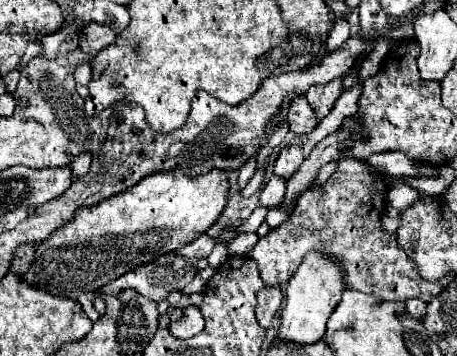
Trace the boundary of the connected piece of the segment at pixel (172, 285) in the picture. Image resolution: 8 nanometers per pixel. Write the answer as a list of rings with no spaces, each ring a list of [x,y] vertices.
[[[203,233],[197,241],[193,241],[193,243],[187,245],[185,253],[165,253],[165,255],[157,257],[155,261],[145,263],[145,265],[141,265],[141,267],[137,267],[137,269],[133,269],[133,271],[129,271],[129,273],[125,273],[125,275],[117,277],[115,281],[109,281],[109,283],[103,285],[97,293],[99,293],[99,295],[101,295],[101,293],[107,293],[107,295],[113,293],[113,295],[115,295],[115,293],[119,293],[119,291],[123,291],[123,289],[135,289],[139,295],[147,297],[149,301],[159,303],[161,299],[165,299],[165,297],[169,295],[169,291],[181,291],[189,281],[193,281],[195,271],[197,271],[197,267],[195,267],[197,259],[207,257],[213,247],[215,247],[215,239],[211,239],[207,233]]]

